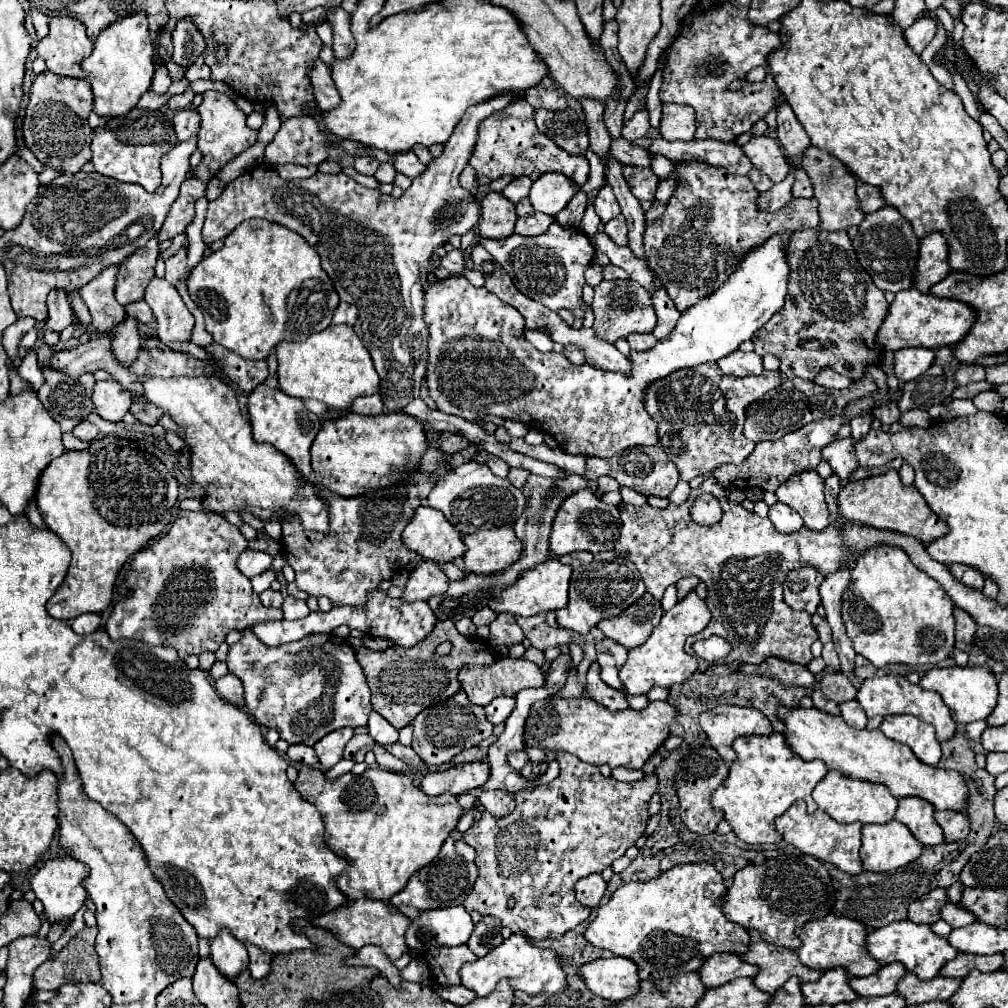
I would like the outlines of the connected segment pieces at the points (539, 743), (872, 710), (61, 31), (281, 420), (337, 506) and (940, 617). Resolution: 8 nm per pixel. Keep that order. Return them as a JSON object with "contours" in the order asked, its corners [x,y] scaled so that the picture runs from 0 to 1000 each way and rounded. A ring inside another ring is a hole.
{"contours":[[[[541,692],[527,700],[527,706],[521,714],[519,736],[521,740],[533,740],[537,744],[559,744],[574,754],[598,760],[604,758],[606,762],[618,760],[624,764],[632,764],[638,756],[662,734],[666,728],[666,718],[672,712],[672,704],[664,696],[644,696],[638,704],[616,704],[604,706],[596,702],[586,692]]],[[[874,671],[874,673],[864,673],[864,675],[858,675],[850,687],[850,694],[854,698],[854,702],[860,706],[862,712],[866,710],[880,710],[880,708],[904,708],[904,710],[910,710],[922,718],[928,720],[930,724],[930,734],[932,736],[938,736],[938,734],[943,734],[945,728],[947,728],[947,714],[943,712],[941,708],[941,702],[938,702],[934,690],[926,685],[916,685],[914,681],[908,681],[908,679],[902,679],[900,673],[896,671]]],[[[63,16],[51,20],[49,34],[39,40],[35,50],[51,71],[59,75],[84,77],[86,71],[80,67],[80,60],[90,54],[92,42],[84,34],[80,20]]],[[[257,381],[247,391],[247,411],[249,411],[249,425],[251,425],[251,437],[257,440],[267,438],[273,442],[279,450],[287,454],[287,458],[303,472],[309,472],[309,456],[307,456],[307,444],[318,425],[318,417],[314,411],[307,409],[303,401],[297,395],[283,393],[277,385],[267,385],[263,381]]],[[[439,429],[436,435],[436,444],[441,450],[441,458],[432,466],[432,468],[418,468],[418,466],[406,466],[404,474],[400,478],[394,478],[390,482],[386,482],[384,486],[372,486],[372,488],[364,488],[358,492],[350,492],[350,494],[342,494],[342,492],[334,492],[328,488],[322,488],[318,484],[318,494],[324,498],[324,506],[326,506],[326,526],[324,528],[313,528],[313,526],[305,526],[299,522],[299,516],[295,516],[295,512],[283,512],[281,516],[281,532],[279,532],[279,540],[281,540],[281,548],[285,554],[285,560],[293,565],[293,577],[299,585],[303,585],[307,591],[324,591],[328,595],[330,601],[354,601],[354,599],[362,599],[364,595],[364,587],[374,583],[380,575],[388,575],[392,567],[402,565],[414,558],[418,558],[420,554],[402,544],[402,540],[398,538],[398,528],[400,524],[408,518],[414,502],[426,492],[428,484],[441,472],[445,470],[449,464],[443,462],[443,456],[451,450],[461,446],[463,442],[467,442],[467,438],[455,431],[443,431]]],[[[870,540],[866,544],[860,544],[844,560],[844,577],[834,591],[834,611],[848,647],[860,653],[870,663],[876,663],[880,659],[930,659],[941,653],[947,639],[943,593],[930,575],[912,565],[904,558],[904,554],[890,542]]]]}

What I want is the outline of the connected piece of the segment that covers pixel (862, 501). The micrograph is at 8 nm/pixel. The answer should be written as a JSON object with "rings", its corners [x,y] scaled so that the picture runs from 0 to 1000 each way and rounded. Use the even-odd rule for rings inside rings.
{"rings":[[[882,466],[880,470],[862,472],[858,476],[842,478],[834,484],[834,490],[830,494],[834,514],[850,520],[860,520],[870,526],[884,526],[894,528],[898,532],[906,532],[916,538],[916,542],[922,542],[926,536],[938,532],[941,528],[941,522],[930,514],[930,510],[920,502],[916,492],[910,488],[908,482],[898,482],[892,476],[890,466]]]}

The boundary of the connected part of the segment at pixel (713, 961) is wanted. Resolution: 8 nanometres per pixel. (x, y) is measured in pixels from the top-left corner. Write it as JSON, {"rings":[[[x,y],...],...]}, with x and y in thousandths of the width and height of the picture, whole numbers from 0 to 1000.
{"rings":[[[717,944],[717,946],[703,948],[697,954],[693,968],[695,968],[695,974],[699,976],[699,980],[709,980],[709,978],[717,978],[729,970],[735,970],[735,968],[747,970],[747,968],[751,968],[751,960],[737,954],[733,948]]]}

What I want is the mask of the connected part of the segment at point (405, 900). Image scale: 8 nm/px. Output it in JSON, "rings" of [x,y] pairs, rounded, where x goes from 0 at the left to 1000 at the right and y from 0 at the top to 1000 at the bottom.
{"rings":[[[443,831],[438,845],[434,847],[434,851],[420,859],[418,863],[414,863],[404,879],[394,885],[390,891],[388,891],[388,897],[390,899],[396,899],[396,897],[404,897],[404,899],[410,899],[414,903],[430,903],[430,901],[441,901],[441,899],[453,899],[453,897],[459,897],[461,889],[467,885],[469,877],[471,877],[471,871],[473,871],[473,861],[469,855],[463,855],[459,853],[453,843],[451,843],[451,833],[449,831]]]}

